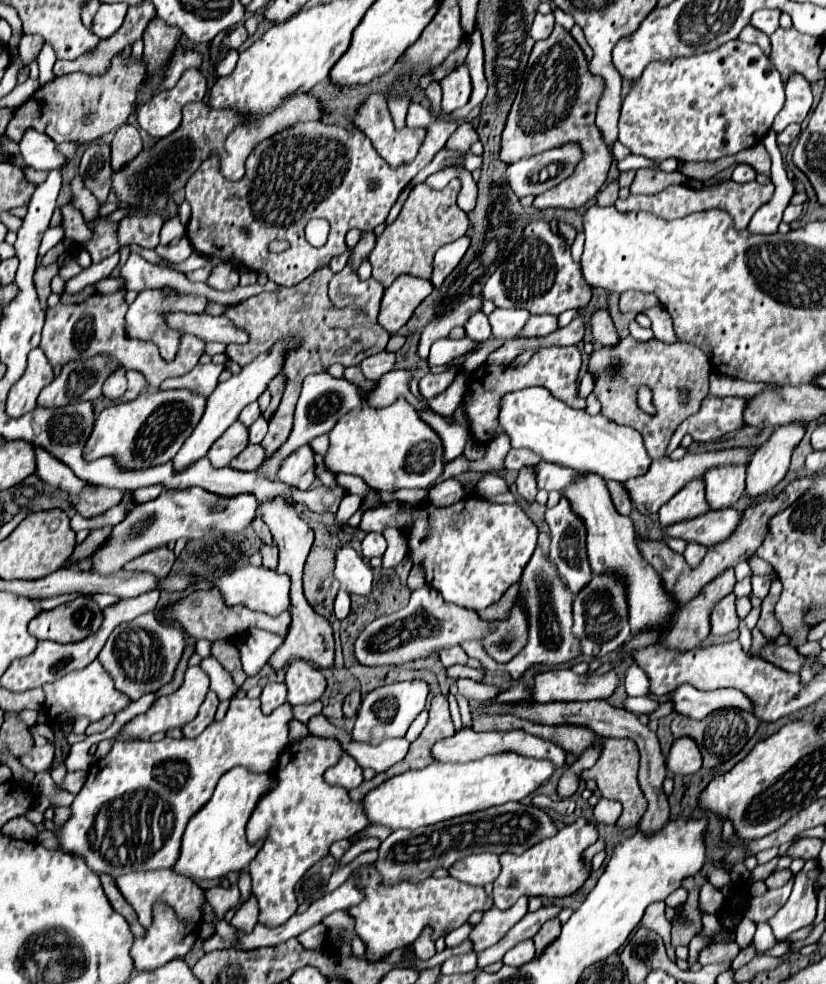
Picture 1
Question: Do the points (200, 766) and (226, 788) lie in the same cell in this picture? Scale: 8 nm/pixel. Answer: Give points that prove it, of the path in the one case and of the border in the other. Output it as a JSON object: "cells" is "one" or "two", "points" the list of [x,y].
{"cells":"two","points":[[180,853],[182,836],[189,819],[209,801],[219,779],[227,771],[233,770],[238,766],[245,767],[250,772],[258,774],[273,771]]}

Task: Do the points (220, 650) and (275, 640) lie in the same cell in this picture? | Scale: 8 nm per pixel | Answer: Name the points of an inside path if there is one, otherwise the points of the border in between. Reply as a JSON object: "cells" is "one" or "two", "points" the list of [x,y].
{"cells":"two","points":[[236,643],[236,646],[240,651],[240,658],[243,666],[243,671],[245,672],[245,675],[247,675],[248,678]]}

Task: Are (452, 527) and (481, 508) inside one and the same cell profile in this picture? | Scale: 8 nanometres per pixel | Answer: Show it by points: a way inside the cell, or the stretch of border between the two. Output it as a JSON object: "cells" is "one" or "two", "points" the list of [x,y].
{"cells":"one","points":[[465,515]]}

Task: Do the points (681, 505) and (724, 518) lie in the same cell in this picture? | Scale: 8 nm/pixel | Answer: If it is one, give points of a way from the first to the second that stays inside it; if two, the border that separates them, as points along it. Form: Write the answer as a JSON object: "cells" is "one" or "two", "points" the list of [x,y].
{"cells":"two","points":[[664,534],[671,525],[696,519],[699,515],[705,514],[710,510]]}

